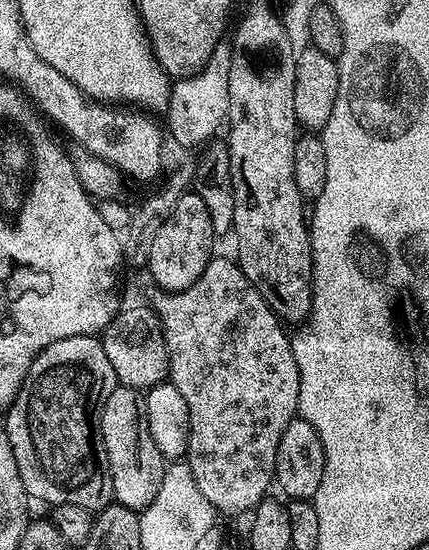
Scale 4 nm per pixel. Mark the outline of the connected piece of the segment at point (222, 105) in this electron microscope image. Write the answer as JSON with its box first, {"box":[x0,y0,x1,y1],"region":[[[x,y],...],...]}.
{"box":[165,43,233,147],"region":[[[220,43],[214,49],[210,62],[194,77],[178,78],[171,86],[169,103],[165,110],[168,136],[183,147],[206,144],[226,120],[229,105],[229,68],[232,66],[233,49]]]}

